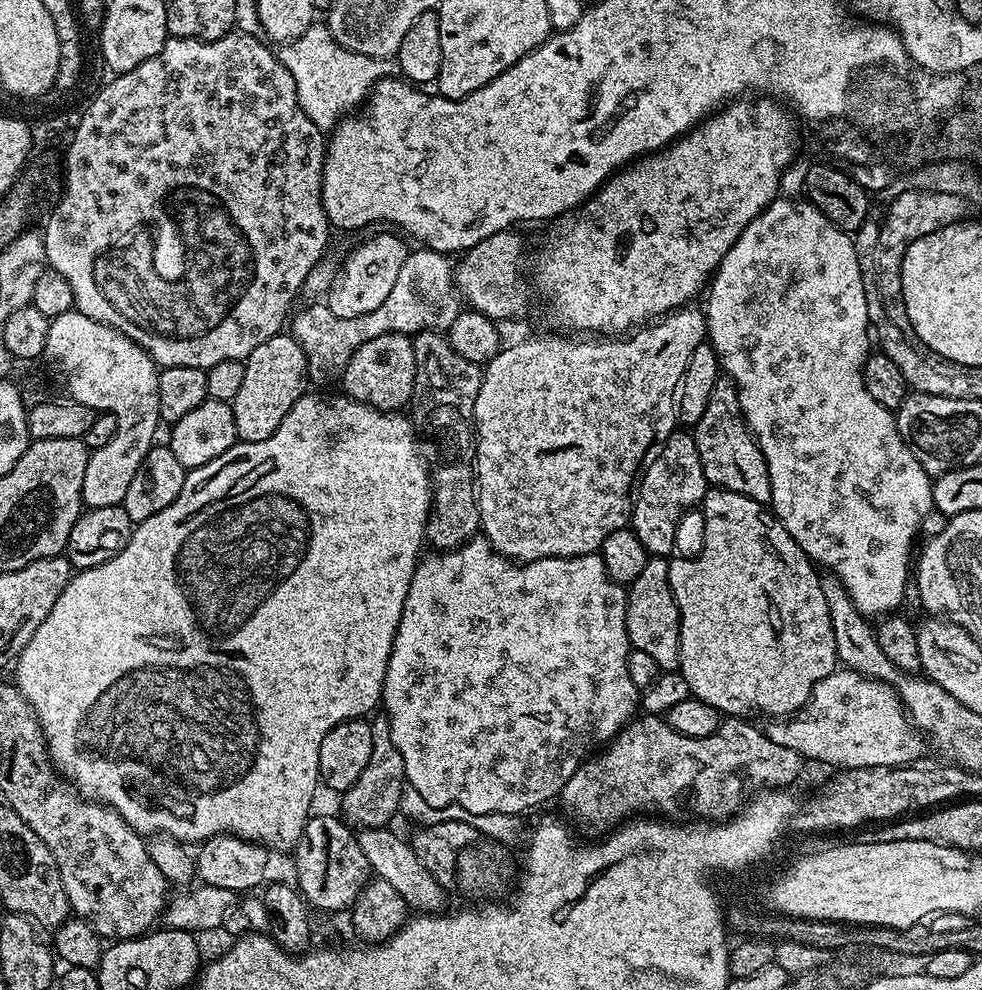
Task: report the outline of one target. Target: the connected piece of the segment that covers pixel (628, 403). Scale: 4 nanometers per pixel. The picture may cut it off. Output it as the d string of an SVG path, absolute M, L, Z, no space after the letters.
M696 306L677 308L647 326L637 327L635 331L623 338L573 338L568 334L536 336L533 340L524 340L521 344L510 345L509 348L508 345L501 347L497 356L483 365L478 386L478 398L474 402L478 520L482 526L484 523L483 535L501 553L512 558L523 557L520 555L524 551L532 552L528 554L536 558L587 556L599 550L602 542L610 533L629 523L634 499L630 489L633 487L634 477L641 471L642 465L649 453L653 451L654 445L667 440L673 432L677 431L676 397L680 379L684 376L686 366L690 362L690 354L694 354L694 350L698 350L698 346L705 343L708 335L705 313L701 309L699 312L698 309L692 307Z

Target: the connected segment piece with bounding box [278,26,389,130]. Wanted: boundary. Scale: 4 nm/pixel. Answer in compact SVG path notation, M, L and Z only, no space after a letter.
M324 26L306 29L295 40L287 41L281 48L284 49L279 49L278 55L294 78L298 102L310 122L314 122L314 126L322 130L336 127L341 115L340 107L347 100L354 99L364 87L367 89L373 82L389 75L387 59L346 50Z

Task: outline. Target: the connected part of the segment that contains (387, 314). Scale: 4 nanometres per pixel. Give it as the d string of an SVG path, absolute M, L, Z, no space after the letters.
M420 246L417 249L417 252L416 249L409 251L402 270L398 270L398 278L394 281L390 295L386 297L386 302L382 302L382 306L378 306L378 310L370 310L370 314L362 314L359 318L337 318L330 314L327 303L312 302L304 306L308 308L302 309L300 313L297 311L291 317L290 332L308 355L308 380L311 383L339 381L354 350L358 350L362 342L370 342L370 338L378 338L387 332L415 334L431 329L435 325L432 323L440 316L443 304L445 321L452 321L460 313L462 297L453 283L453 261L445 253L435 252L433 248Z

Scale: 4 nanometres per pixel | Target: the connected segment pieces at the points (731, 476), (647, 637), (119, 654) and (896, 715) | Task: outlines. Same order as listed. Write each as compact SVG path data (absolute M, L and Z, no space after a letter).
M721 378L717 380L714 390L710 390L710 402L706 402L706 411L694 426L694 435L698 458L702 458L702 470L709 485L742 494L765 506L771 505L770 470L766 466L762 450L744 420L736 387L731 380Z
M649 555L642 574L627 585L626 591L626 630L631 647L650 654L661 672L677 671L680 666L680 611L670 590L668 560L663 556Z
M305 394L290 406L290 414L282 418L282 426L274 430L270 438L262 442L250 442L249 444L238 442L226 454L218 454L214 462L206 462L202 466L191 469L184 477L182 494L166 506L166 510L158 510L150 518L139 521L133 527L130 542L114 558L102 562L93 568L81 568L69 579L67 586L58 594L50 614L34 630L29 640L23 641L16 660L16 677L14 683L32 708L36 721L44 735L44 743L48 745L49 757L59 773L72 776L71 783L75 789L86 798L95 798L101 804L107 804L122 818L135 832L141 834L164 833L176 840L183 842L203 842L212 836L231 834L240 836L243 840L255 840L272 850L288 850L299 844L304 836L304 830L308 826L310 813L313 811L312 799L316 796L316 784L321 783L320 763L318 762L318 750L322 746L322 738L330 734L334 726L338 726L346 720L359 720L367 717L372 707L381 703L384 695L384 679L386 678L386 666L390 658L390 650L394 642L394 634L398 630L398 622L402 618L402 606L406 594L410 590L412 575L418 561L421 559L420 547L424 544L424 527L429 527L430 513L432 512L432 477L430 475L429 461L424 461L420 448L416 445L418 433L409 417L399 411L378 412L369 404L359 404L357 400L350 400L343 394L337 394L331 400L328 396L311 396Z
M837 670L822 678L814 686L806 707L791 718L772 718L763 730L780 746L790 746L809 761L821 760L824 764L837 764L840 770L886 766L899 768L915 761L920 752L921 733L914 727L900 695L892 685L851 670Z

